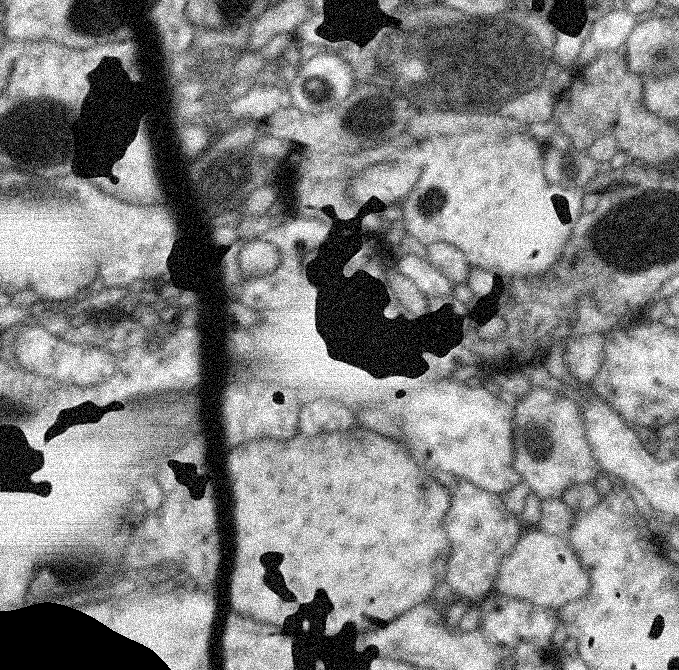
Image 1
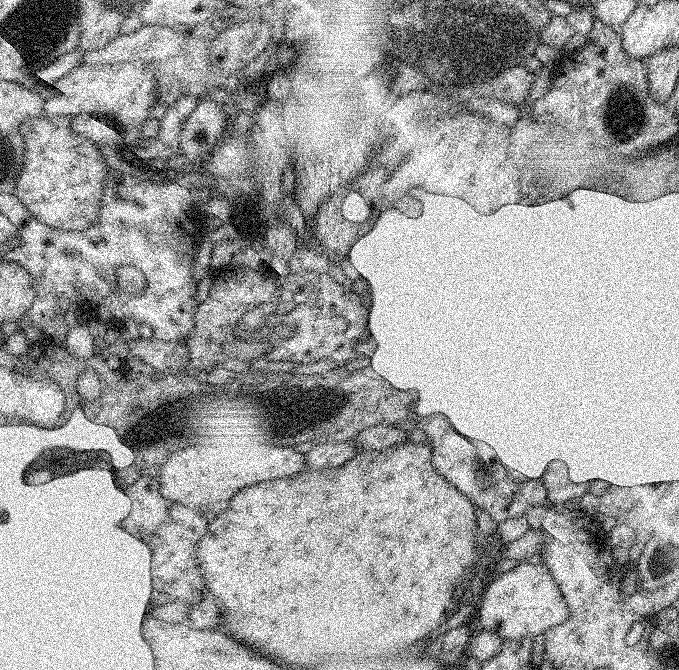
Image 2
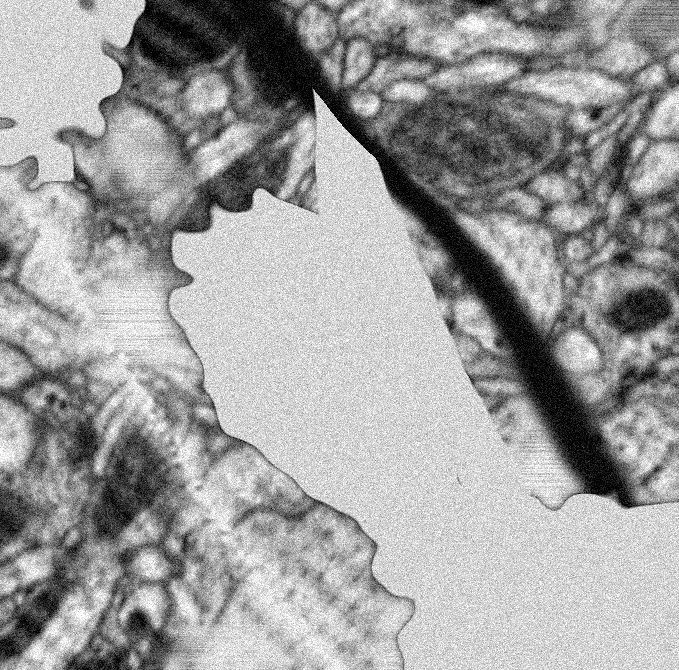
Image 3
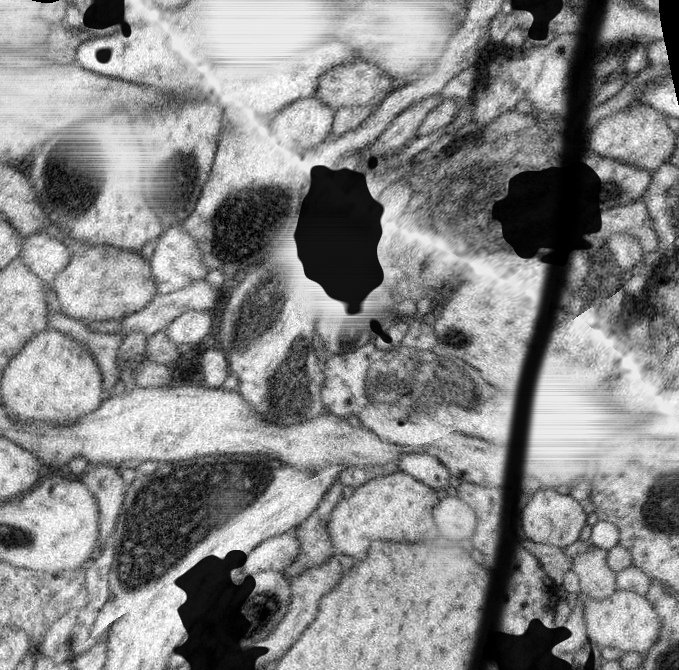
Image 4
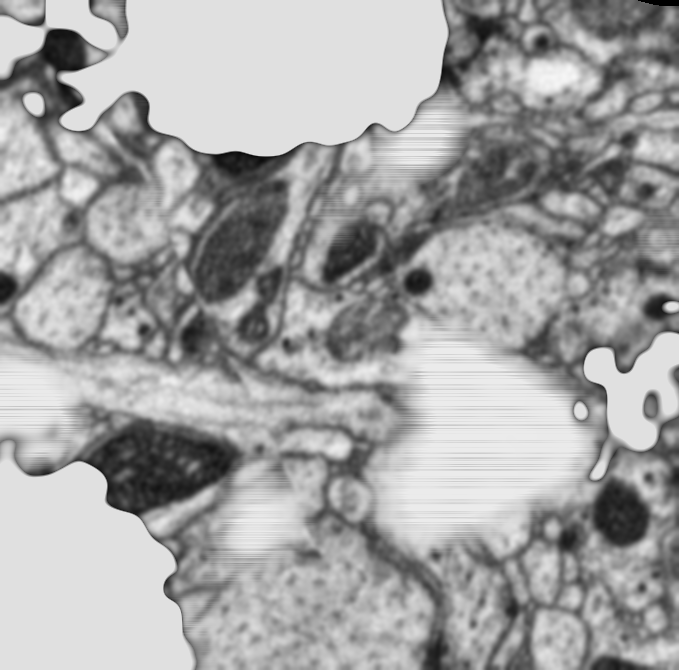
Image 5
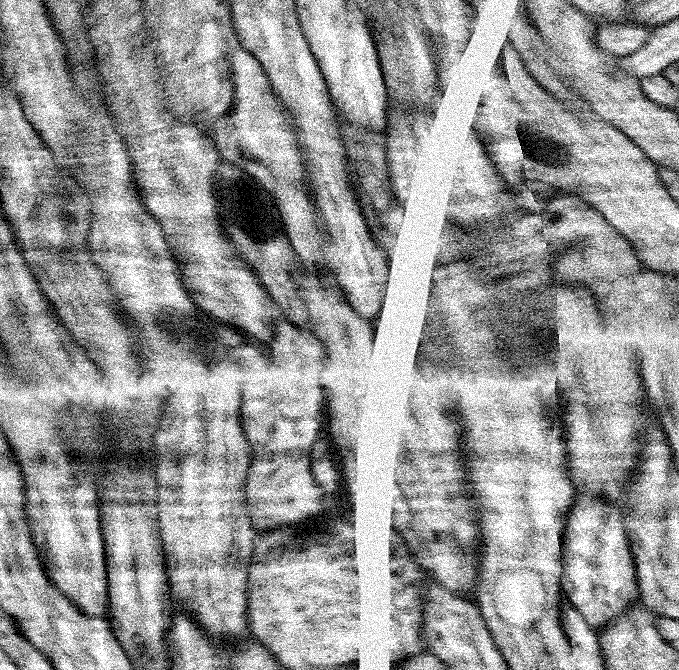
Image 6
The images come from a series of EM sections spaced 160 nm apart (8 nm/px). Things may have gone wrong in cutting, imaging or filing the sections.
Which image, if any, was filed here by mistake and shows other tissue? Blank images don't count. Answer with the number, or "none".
6

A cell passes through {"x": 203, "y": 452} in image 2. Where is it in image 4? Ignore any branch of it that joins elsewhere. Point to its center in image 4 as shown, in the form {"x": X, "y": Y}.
{"x": 396, "y": 509}

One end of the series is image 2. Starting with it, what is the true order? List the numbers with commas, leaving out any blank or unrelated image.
2, 1, 3, 5, 4

